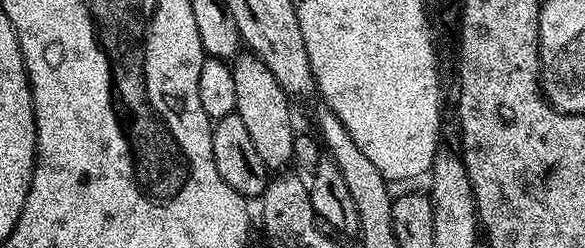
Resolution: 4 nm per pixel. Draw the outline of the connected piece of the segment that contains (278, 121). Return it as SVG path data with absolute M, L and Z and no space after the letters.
M244 52L231 63L234 72L234 92L238 96L236 101L236 115L246 124L250 137L258 156L262 156L262 164L266 164L269 171L280 172L285 169L287 162L293 161L292 149L297 131L292 130L292 110L288 107L290 95L284 91L282 84L274 80L274 72L262 64L262 60L251 52Z

